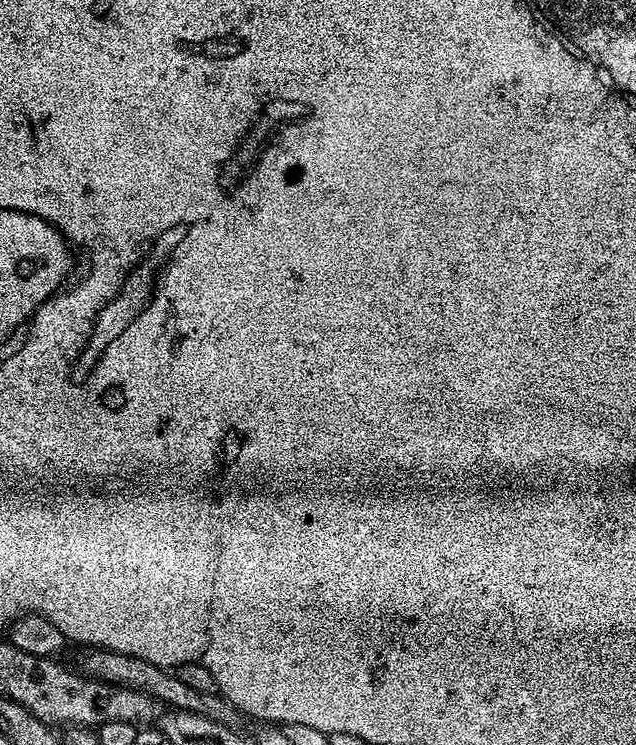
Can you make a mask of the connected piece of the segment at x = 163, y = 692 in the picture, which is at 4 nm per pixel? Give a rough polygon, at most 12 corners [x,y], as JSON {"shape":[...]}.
{"shape":[[92,648],[82,671],[145,692],[172,710],[239,725],[219,691],[206,694],[175,671],[130,654]]}

